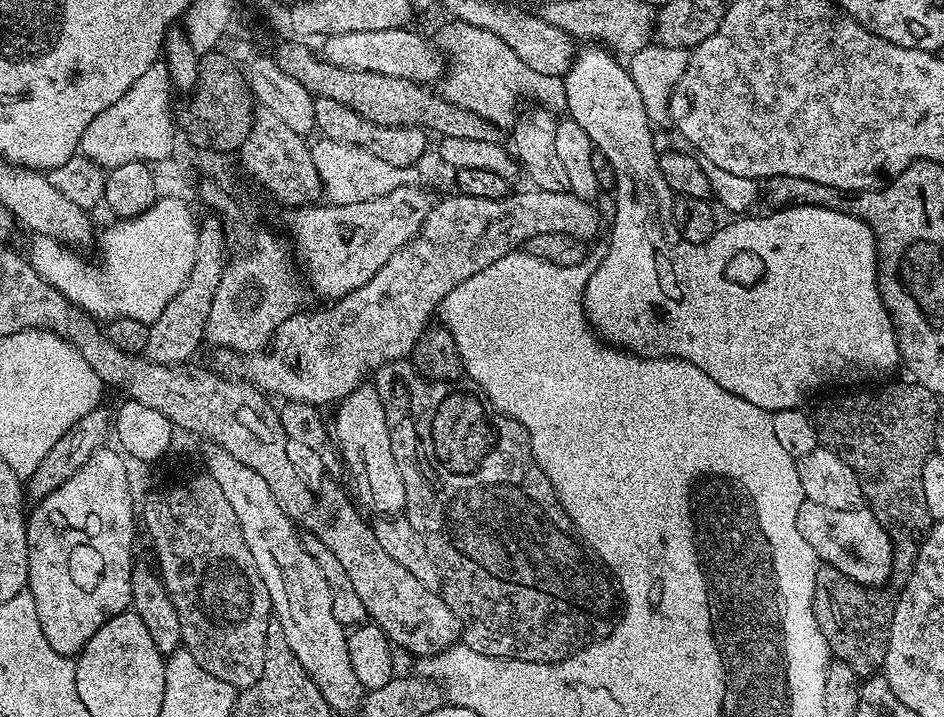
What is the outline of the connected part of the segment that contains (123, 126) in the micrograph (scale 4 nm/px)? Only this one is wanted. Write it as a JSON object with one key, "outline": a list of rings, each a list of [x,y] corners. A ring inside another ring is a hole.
{"outline":[[[152,64],[150,70],[146,70],[146,74],[142,74],[142,78],[138,78],[138,82],[134,82],[134,86],[130,86],[118,102],[114,102],[114,106],[106,106],[106,110],[102,110],[102,114],[86,126],[80,139],[79,155],[92,160],[103,170],[126,166],[126,162],[132,162],[132,132],[178,132],[177,125],[172,121],[172,96],[174,89],[166,64]],[[132,112],[140,112],[144,120],[140,120],[140,116],[132,120]]]}

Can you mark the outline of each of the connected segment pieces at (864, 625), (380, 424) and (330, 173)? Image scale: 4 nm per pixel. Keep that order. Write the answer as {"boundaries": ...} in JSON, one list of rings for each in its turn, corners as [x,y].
{"boundaries":[[[[821,563],[816,569],[812,609],[822,630],[822,638],[826,638],[829,653],[837,661],[850,666],[860,678],[875,676],[884,667],[894,604],[880,594],[846,578],[842,570],[834,570],[829,564]]],[[[361,383],[359,388],[353,390],[349,396],[335,405],[336,430],[334,426],[334,443],[339,449],[340,459],[347,475],[352,475],[356,483],[356,492],[360,495],[359,503],[372,512],[380,512],[381,517],[392,518],[404,512],[406,502],[406,486],[402,482],[402,474],[398,470],[398,462],[394,462],[394,450],[390,450],[390,430],[386,426],[386,410],[382,406],[382,398],[378,390],[371,383]]],[[[323,138],[317,141],[317,144],[311,145],[314,166],[318,170],[323,195],[333,204],[366,202],[370,198],[394,190],[402,183],[401,169],[384,164],[382,158],[370,154],[370,150],[362,150],[358,146],[346,146]]]]}

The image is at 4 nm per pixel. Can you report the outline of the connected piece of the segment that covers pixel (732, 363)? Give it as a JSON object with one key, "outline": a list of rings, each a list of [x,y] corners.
{"outline":[[[588,46],[584,53],[577,55],[572,61],[572,69],[567,76],[563,77],[565,86],[565,96],[567,98],[566,112],[571,120],[578,122],[592,142],[592,147],[595,151],[606,154],[606,158],[610,162],[610,166],[614,166],[614,174],[616,175],[616,187],[614,195],[616,195],[616,213],[612,216],[612,245],[604,252],[604,257],[600,260],[600,265],[597,263],[593,267],[590,274],[590,282],[586,282],[584,287],[584,315],[587,316],[589,324],[592,325],[593,332],[604,341],[605,344],[610,344],[614,348],[619,348],[625,352],[631,352],[638,356],[671,356],[674,360],[685,360],[694,366],[698,366],[698,370],[702,370],[702,374],[706,374],[710,378],[714,378],[714,382],[718,382],[718,386],[722,386],[722,390],[730,390],[730,394],[738,394],[738,398],[746,398],[746,402],[754,402],[754,406],[758,406],[769,414],[777,412],[778,410],[786,410],[787,408],[799,408],[805,402],[804,396],[808,396],[811,392],[816,392],[819,388],[832,388],[835,384],[844,384],[849,380],[852,386],[864,386],[869,382],[879,381],[881,378],[888,378],[892,371],[897,367],[901,367],[902,361],[900,358],[900,347],[896,341],[896,329],[892,326],[892,319],[888,317],[888,311],[884,305],[884,300],[880,297],[880,290],[878,287],[878,257],[876,255],[876,236],[872,233],[872,228],[865,220],[854,218],[850,214],[842,214],[833,208],[815,208],[814,206],[798,206],[797,208],[782,208],[779,210],[769,211],[769,216],[756,216],[757,214],[748,214],[743,218],[736,218],[733,224],[717,227],[716,232],[712,235],[705,244],[691,244],[689,240],[684,240],[682,234],[678,230],[678,226],[672,220],[672,200],[669,199],[670,193],[666,185],[660,179],[660,158],[658,155],[658,147],[652,141],[652,131],[654,125],[648,119],[646,114],[646,106],[642,106],[642,94],[638,94],[638,86],[634,86],[634,78],[628,72],[627,67],[609,49],[603,46]]]}

